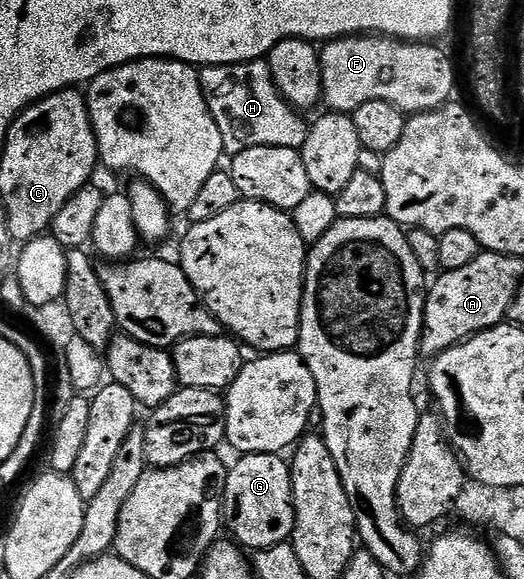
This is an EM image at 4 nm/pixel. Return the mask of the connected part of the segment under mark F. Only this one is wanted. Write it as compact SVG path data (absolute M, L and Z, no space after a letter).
M369 34L332 38L322 47L319 55L323 85L322 105L336 114L352 115L357 108L361 108L361 104L369 104L369 100L385 100L407 116L424 114L436 110L438 106L447 105L454 95L451 93L455 90L455 66L447 59L446 52L435 46L438 45L404 42Z

